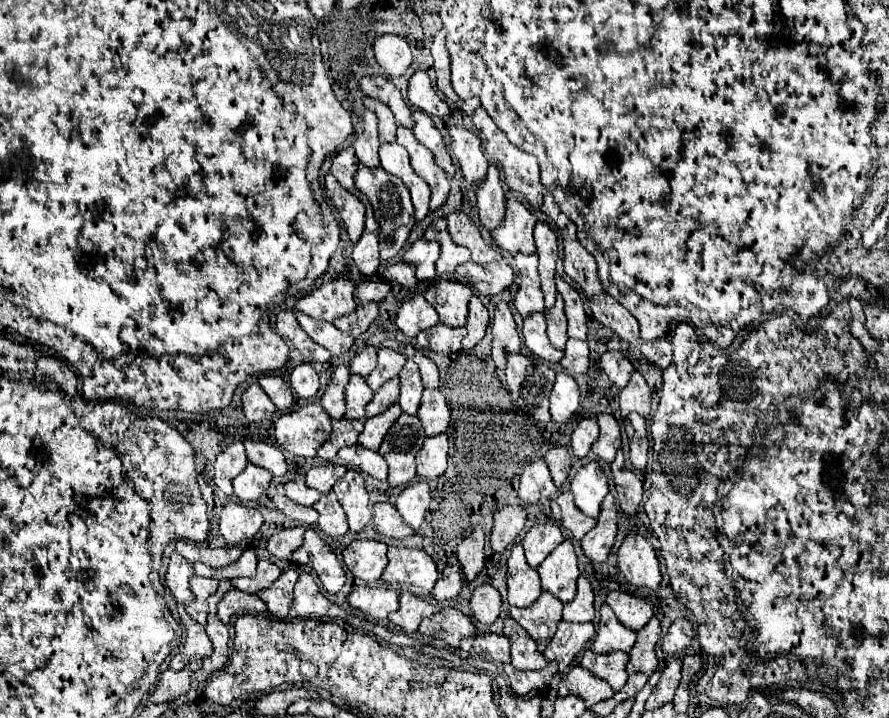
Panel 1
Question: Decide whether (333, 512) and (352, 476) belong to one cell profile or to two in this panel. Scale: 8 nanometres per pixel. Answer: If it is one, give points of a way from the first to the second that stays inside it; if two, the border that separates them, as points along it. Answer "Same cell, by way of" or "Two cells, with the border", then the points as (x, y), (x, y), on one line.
Two cells, with the border (333, 490), (347, 514), (349, 535)

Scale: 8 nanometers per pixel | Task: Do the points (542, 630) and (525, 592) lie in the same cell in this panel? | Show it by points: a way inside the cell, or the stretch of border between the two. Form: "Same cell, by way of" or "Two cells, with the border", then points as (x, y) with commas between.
Two cells, with the border (510, 606), (520, 608), (528, 607), (539, 598), (539, 595), (541, 595), (541, 593), (544, 590)

